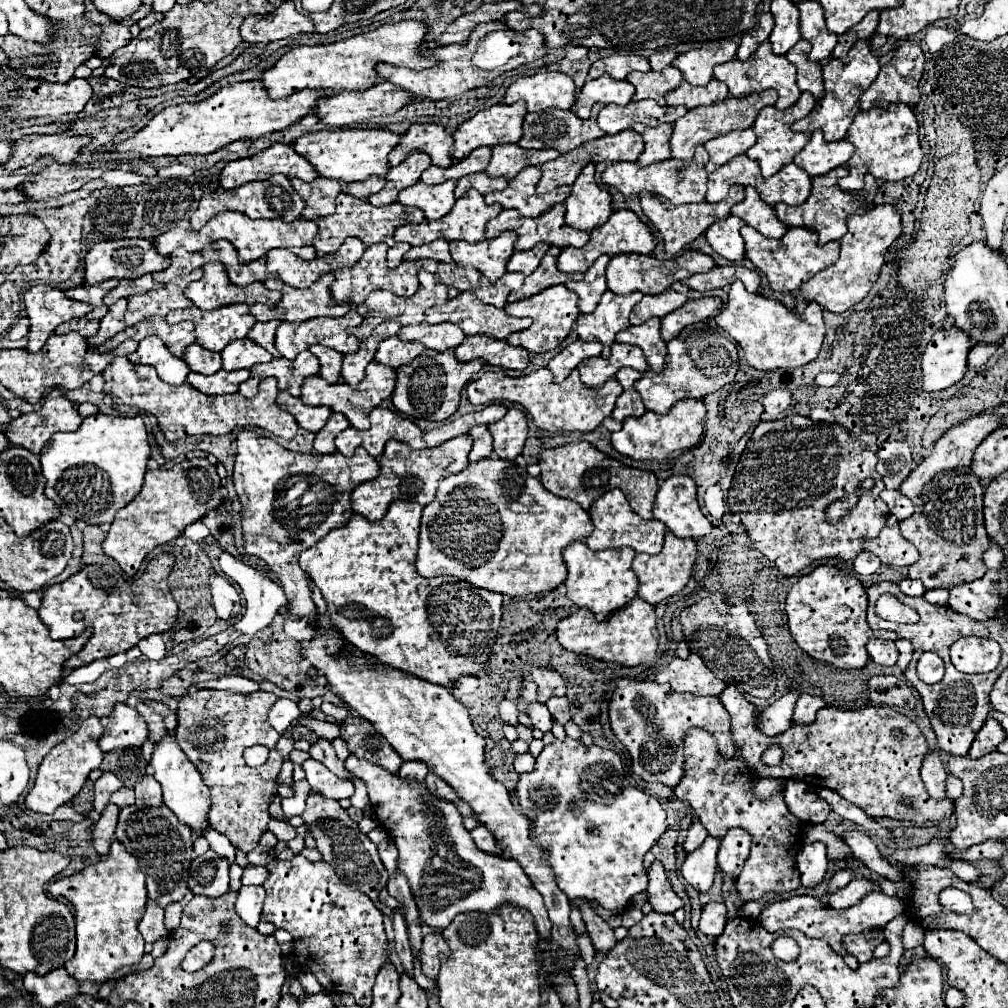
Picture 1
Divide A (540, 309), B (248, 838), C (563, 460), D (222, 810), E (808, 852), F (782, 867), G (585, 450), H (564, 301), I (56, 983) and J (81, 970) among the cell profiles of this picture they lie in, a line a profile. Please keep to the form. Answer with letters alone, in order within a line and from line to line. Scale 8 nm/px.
A H
B D
C G
E
F
I
J

